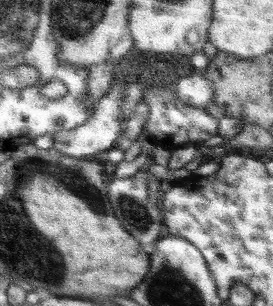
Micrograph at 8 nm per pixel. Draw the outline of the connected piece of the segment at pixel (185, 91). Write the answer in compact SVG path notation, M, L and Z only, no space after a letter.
M198 71L188 72L186 77L176 77L176 94L184 104L196 108L204 107L214 99L214 86L210 80L204 78L204 74Z

